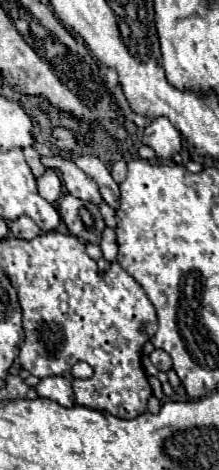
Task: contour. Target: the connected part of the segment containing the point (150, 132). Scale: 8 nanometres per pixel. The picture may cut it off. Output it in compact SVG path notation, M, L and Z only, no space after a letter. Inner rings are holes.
M156 117L144 129L142 141L152 147L160 159L170 159L182 149L182 135L166 117Z

